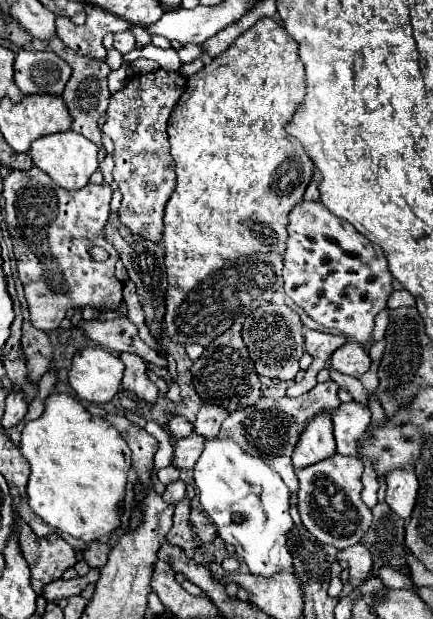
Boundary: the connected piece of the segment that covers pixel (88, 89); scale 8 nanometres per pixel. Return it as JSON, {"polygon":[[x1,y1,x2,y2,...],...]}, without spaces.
{"polygon":[[57,37,47,41,47,43,41,43,41,45,43,45,41,49,55,51,73,69,73,75,71,75,71,79,65,85,65,91,61,95,65,105,67,105,67,109,69,109,69,115,73,119,71,129,81,133,81,135,85,135,87,139,91,139,97,147,103,147,103,143,101,143,101,129,99,129,97,121,109,107,109,97,111,97,111,93,107,89,107,75,111,73,109,65,105,61,99,61,99,59,85,59,85,55,77,55,77,51,65,47,65,43,61,43,61,39,57,39]]}

